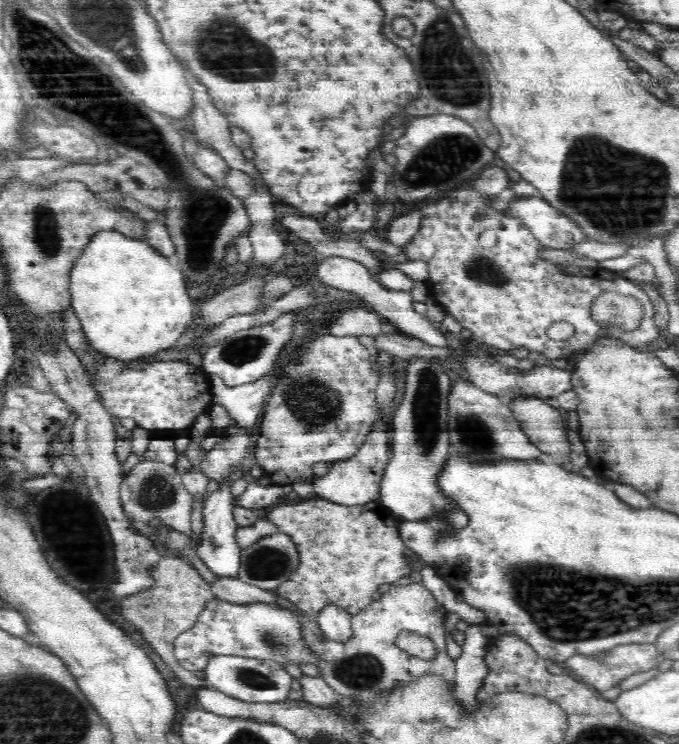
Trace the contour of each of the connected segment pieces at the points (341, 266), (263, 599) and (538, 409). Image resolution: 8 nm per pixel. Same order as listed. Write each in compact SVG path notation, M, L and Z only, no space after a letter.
M328 256L318 264L317 277L327 286L357 295L365 302L365 308L375 310L380 316L387 318L401 334L417 338L430 346L448 347L442 328L430 321L426 314L414 311L412 302L415 301L415 294L413 292L385 288L380 284L377 276L360 262L342 256Z
M218 575L216 582L208 582L216 598L232 604L264 603L276 605L276 594L250 584L242 582L236 577L224 577Z
M514 397L508 404L520 428L528 435L529 441L537 445L542 452L554 454L561 452L569 455L570 442L567 435L567 421L562 419L558 409L548 405L544 400L532 397Z

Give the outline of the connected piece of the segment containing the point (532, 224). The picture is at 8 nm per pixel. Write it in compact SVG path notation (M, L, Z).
M539 196L518 197L510 202L508 212L525 221L538 241L554 249L570 249L584 243L588 233L561 209Z

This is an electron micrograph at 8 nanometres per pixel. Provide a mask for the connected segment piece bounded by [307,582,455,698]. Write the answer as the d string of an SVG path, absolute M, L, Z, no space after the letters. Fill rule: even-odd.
M403 583L389 586L378 601L373 601L368 607L351 615L351 638L346 642L324 640L312 637L308 640L307 650L315 655L316 666L322 672L321 679L327 686L333 688L339 695L351 697L372 698L381 692L394 689L411 678L422 676L423 673L434 673L444 677L446 681L455 680L455 660L446 653L446 610L438 604L432 592L422 583ZM402 631L412 631L420 636L428 637L436 647L436 657L425 660L410 655L396 645L396 638Z

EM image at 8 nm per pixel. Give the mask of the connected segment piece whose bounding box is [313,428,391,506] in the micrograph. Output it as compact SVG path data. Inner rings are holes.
M374 428L370 440L362 443L356 456L344 462L331 464L327 474L315 477L313 481L314 493L319 499L345 506L361 506L374 501L380 501L383 474L391 457L390 430L388 428Z

